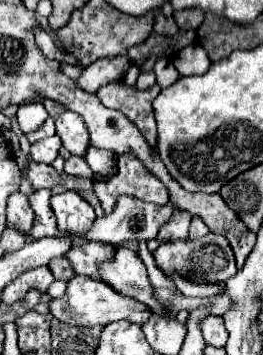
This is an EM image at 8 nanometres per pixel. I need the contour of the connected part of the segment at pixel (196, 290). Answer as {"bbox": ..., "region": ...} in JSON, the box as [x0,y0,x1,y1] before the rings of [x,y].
{"bbox":[172,275,224,297],"region":[[[172,275],[172,279],[174,279],[176,287],[182,291],[182,295],[186,295],[186,297],[212,297],[212,295],[224,291],[220,285],[196,285],[196,283],[182,279],[180,275]]]}

